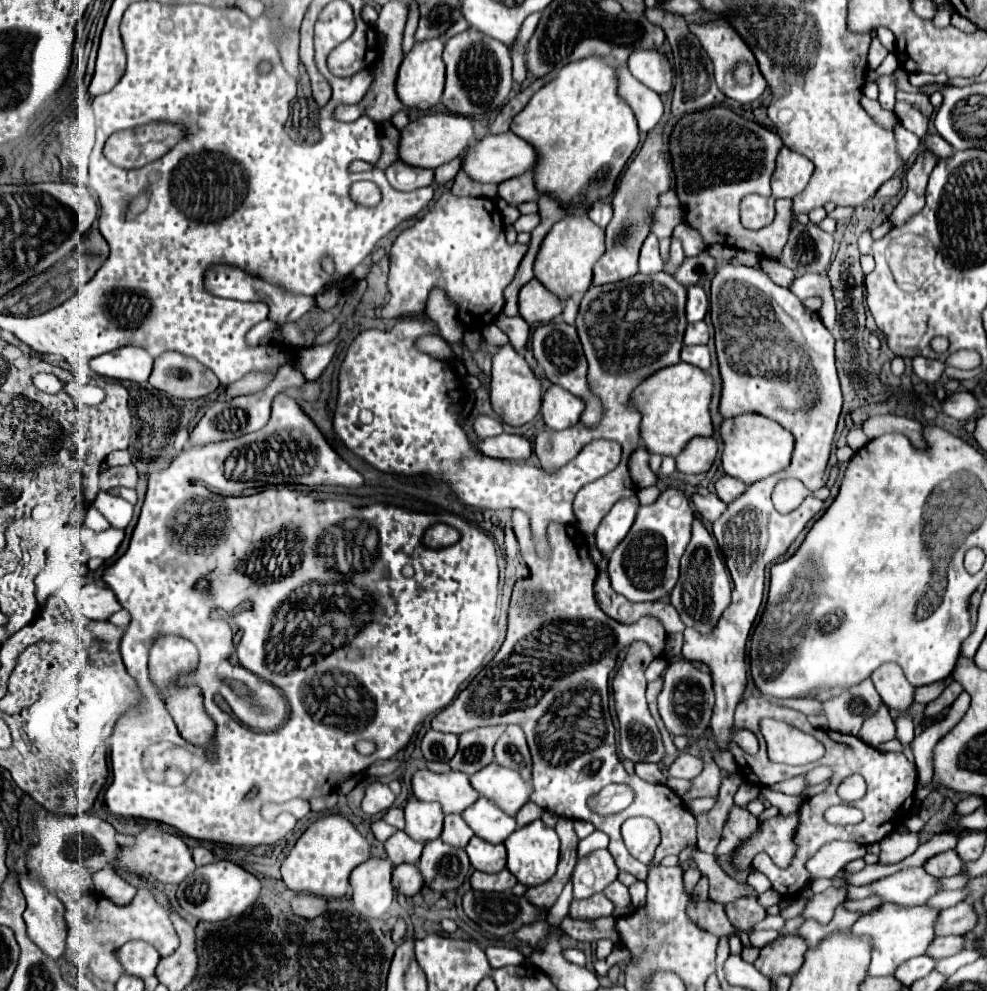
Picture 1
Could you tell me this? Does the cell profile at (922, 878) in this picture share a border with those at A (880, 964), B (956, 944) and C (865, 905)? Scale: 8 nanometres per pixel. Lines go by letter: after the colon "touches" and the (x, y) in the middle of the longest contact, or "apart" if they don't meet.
A: touches (904, 905)
B: apart
C: touches (866, 897)

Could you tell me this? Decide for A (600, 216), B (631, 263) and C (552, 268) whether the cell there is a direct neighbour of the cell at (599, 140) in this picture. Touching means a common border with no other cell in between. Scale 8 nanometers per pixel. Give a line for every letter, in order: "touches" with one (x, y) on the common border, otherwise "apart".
A: touches (595, 201)
B: touches (620, 175)
C: touches (576, 214)

